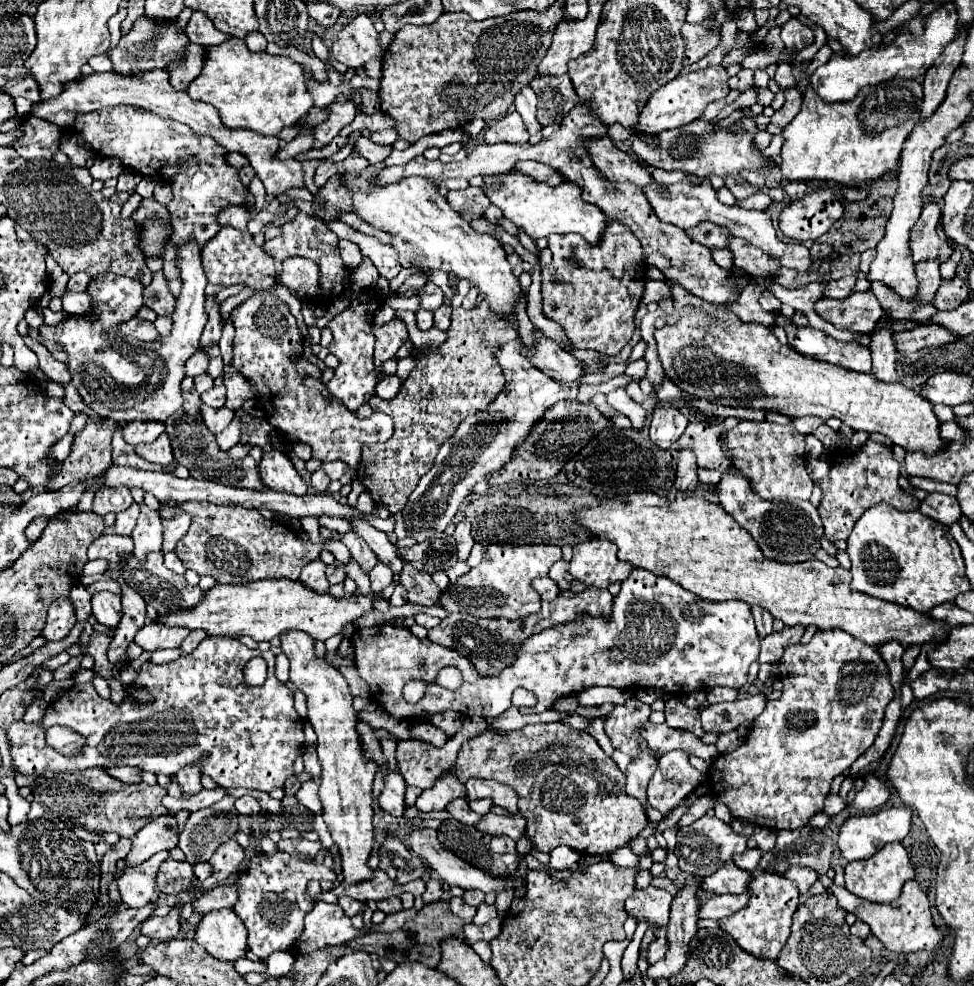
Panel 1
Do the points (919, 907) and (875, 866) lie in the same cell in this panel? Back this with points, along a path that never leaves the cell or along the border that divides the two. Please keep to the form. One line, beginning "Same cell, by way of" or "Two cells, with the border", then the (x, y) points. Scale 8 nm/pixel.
Two cells, with the border (844, 887), (850, 893), (866, 899), (866, 901), (891, 903), (900, 897), (902, 887), (906, 881), (915, 880)

